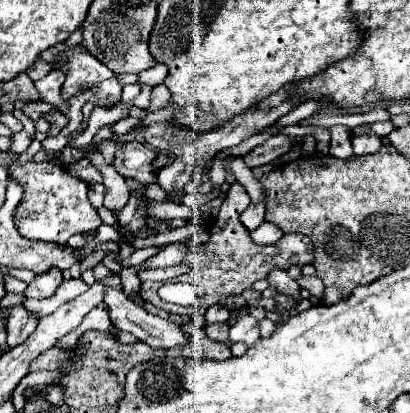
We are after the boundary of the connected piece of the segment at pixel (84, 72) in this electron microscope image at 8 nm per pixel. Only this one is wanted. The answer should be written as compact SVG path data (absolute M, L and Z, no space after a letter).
M58 43L40 55L54 69L64 71L66 79L62 85L62 99L72 99L80 91L98 87L104 79L110 79L114 73L94 59L86 49L76 45L74 49L66 47L66 43Z

